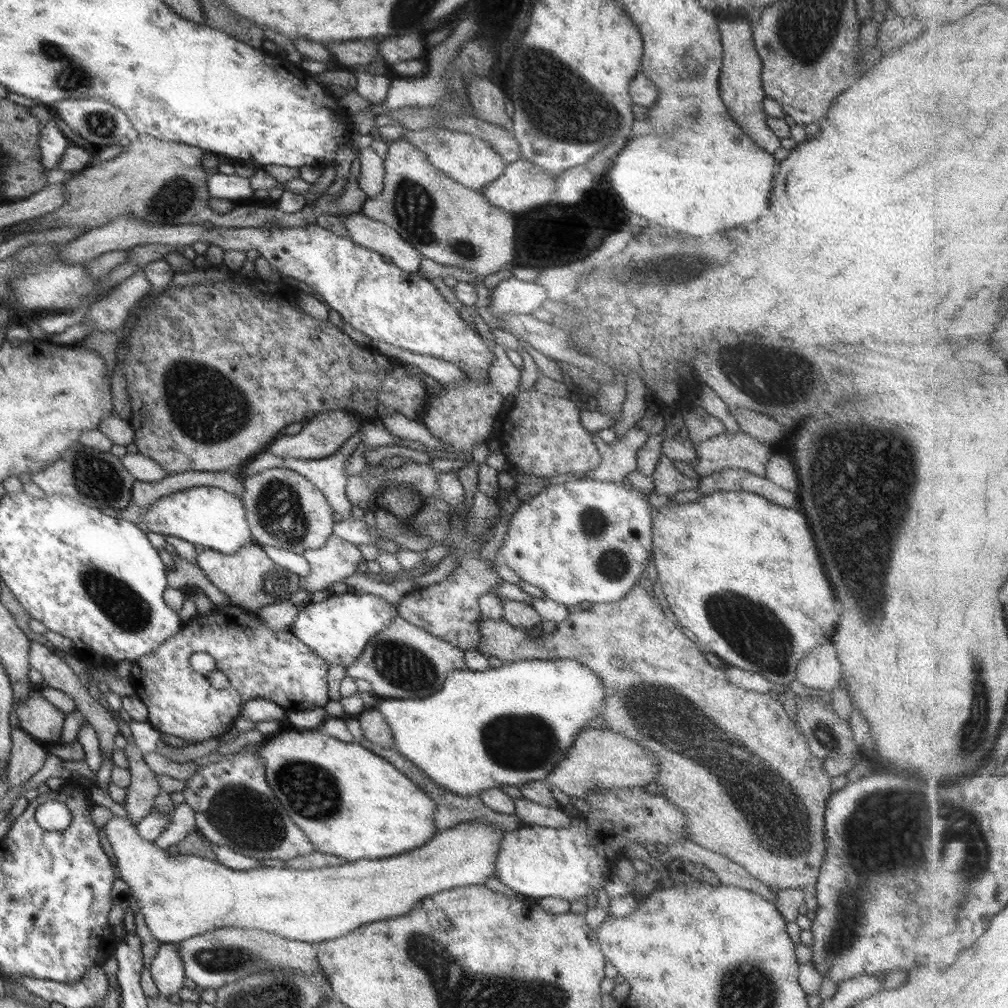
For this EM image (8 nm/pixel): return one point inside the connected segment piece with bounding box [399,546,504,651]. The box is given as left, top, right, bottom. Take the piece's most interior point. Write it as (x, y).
(449, 610)

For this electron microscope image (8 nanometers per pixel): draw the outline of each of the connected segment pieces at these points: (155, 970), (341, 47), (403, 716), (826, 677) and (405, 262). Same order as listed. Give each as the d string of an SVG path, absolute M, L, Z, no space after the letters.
M162 943L152 961L151 976L160 994L170 997L184 987L185 966L178 954L178 943Z
M352 39L349 41L332 41L324 46L333 58L346 69L352 66L368 66L379 52L379 45L374 39Z
M526 659L523 661L504 662L499 668L490 667L488 670L451 670L444 686L436 694L423 699L386 699L376 706L376 710L385 716L390 725L395 740L395 748L410 762L413 762L428 778L437 785L459 795L474 797L480 791L489 788L500 788L502 784L518 786L527 780L545 781L545 778L555 770L558 763L569 753L577 736L588 727L588 723L601 716L606 699L606 688L601 678L596 676L587 666L570 659Z
M830 643L816 645L800 662L795 676L806 688L829 694L838 687L842 676L842 665L835 646Z
M362 212L348 215L348 218L342 224L344 224L348 234L352 237L352 242L364 248L372 249L382 256L388 256L404 272L416 273L419 270L423 256L409 242L406 242L400 234L396 233L396 230L390 228L390 226L373 220L373 218L368 218Z

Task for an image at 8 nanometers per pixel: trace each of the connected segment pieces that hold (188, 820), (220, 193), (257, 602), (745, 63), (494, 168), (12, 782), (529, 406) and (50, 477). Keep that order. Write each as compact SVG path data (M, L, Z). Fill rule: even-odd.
M185 802L175 805L172 816L167 829L154 840L154 844L164 850L169 846L178 845L195 828L194 811Z
M215 173L208 176L207 187L209 196L214 198L228 199L229 201L242 200L253 196L250 178L240 177L234 174Z
M255 542L230 555L206 548L197 555L199 569L226 595L228 605L237 606L251 614L257 615L262 607L281 603L304 585L304 580L296 574L274 565L263 547Z
M748 18L719 21L719 29L724 56L719 80L721 99L744 134L747 134L756 146L773 155L781 146L781 138L766 123L767 114L763 107L763 100L767 96L761 80L763 62L753 41L751 21Z
M406 132L406 138L422 152L427 154L429 161L437 168L442 170L444 174L447 174L452 180L455 180L458 184L465 186L466 188L482 192L485 187L492 184L500 175L505 171L505 160L492 148L492 145L484 139L477 136L456 133L456 132Z
M22 728L12 730L11 739L13 747L7 764L9 786L22 786L44 766L47 749Z
M529 386L516 397L512 411L502 420L502 431L497 434L502 452L514 471L536 477L559 479L567 474L581 476L594 471L601 463L600 452L592 436L581 424L580 408L573 398L547 397Z
M78 441L66 450L56 463L46 467L44 471L32 474L31 477L32 482L38 485L46 496L64 494L76 498L83 504L86 504L86 496L90 496L94 504L88 500L88 506L116 508L116 510L124 510L132 505L132 488L137 481L126 471L121 460L110 455L110 452L94 450Z

